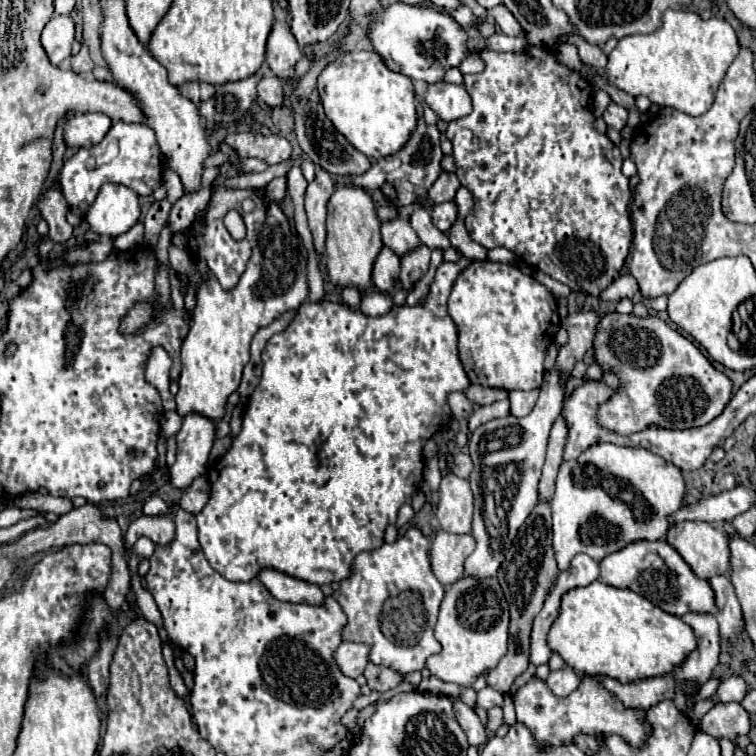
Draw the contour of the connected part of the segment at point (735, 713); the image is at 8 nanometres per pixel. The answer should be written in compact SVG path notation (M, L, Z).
M740 702L716 704L710 712L704 714L698 724L698 730L714 738L728 738L734 742L740 736L748 736L750 716Z

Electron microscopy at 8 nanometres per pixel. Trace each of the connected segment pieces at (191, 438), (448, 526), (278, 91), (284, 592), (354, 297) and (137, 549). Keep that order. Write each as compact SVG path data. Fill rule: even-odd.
M190 414L182 420L182 428L176 436L178 452L176 462L170 466L170 484L178 490L186 490L198 476L206 472L208 454L214 444L214 422Z
M450 472L442 476L438 494L440 500L436 506L436 518L440 522L440 528L450 534L470 534L474 500L468 480L458 478Z
M264 76L258 86L258 98L264 100L270 108L274 106L280 106L282 100L284 100L284 94L282 94L282 80L278 80L276 76Z
M262 570L260 572L260 582L270 590L270 594L282 602L292 602L292 604L322 604L324 594L316 584L280 574L276 570Z
M344 288L344 290L342 290L342 300L344 300L346 306L350 306L352 310L360 310L362 294L360 294L356 288Z
M143 536L137 540L132 552L140 554L140 556L144 556L144 558L150 558L150 556L154 554L154 548L156 548L156 544L148 537Z

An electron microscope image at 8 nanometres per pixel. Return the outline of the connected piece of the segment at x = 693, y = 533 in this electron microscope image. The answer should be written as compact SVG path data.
M686 520L670 526L666 542L684 558L684 562L692 568L692 572L698 578L710 580L710 576L718 576L718 572L722 572L722 576L730 574L730 544L728 544L728 534L724 530L718 530L708 522Z

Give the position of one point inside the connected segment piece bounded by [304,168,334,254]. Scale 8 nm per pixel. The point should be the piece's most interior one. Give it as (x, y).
(319, 192)

